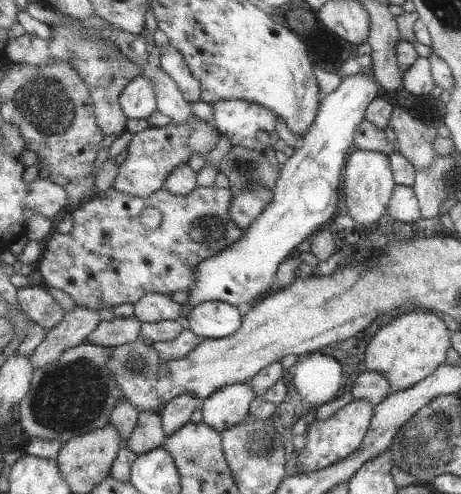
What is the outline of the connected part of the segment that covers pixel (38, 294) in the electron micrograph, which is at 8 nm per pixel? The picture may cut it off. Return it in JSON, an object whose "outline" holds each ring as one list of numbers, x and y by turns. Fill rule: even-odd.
{"outline":[[27,285,19,288,17,295,22,311,46,330,59,325,67,314,61,309,59,303,41,287]]}

